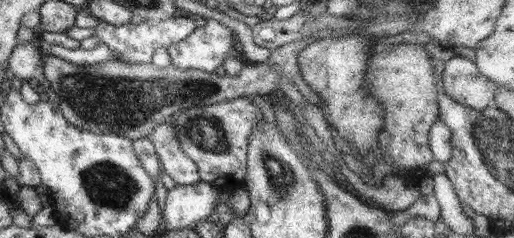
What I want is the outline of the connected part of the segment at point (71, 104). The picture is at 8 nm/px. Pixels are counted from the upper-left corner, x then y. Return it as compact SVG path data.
M305 36L271 50L267 63L255 62L255 65L247 65L234 77L200 70L183 70L172 65L160 69L151 62L132 65L119 60L107 60L95 65L77 65L47 53L37 43L35 47L39 47L41 51L45 80L51 82L62 114L71 125L83 131L96 134L114 133L134 141L147 137L151 129L179 110L201 104L206 106L226 102L243 95L264 97L271 94L278 89L280 77L292 79L305 99L317 101L317 93L302 79L298 67L299 52L315 39L313 36Z

